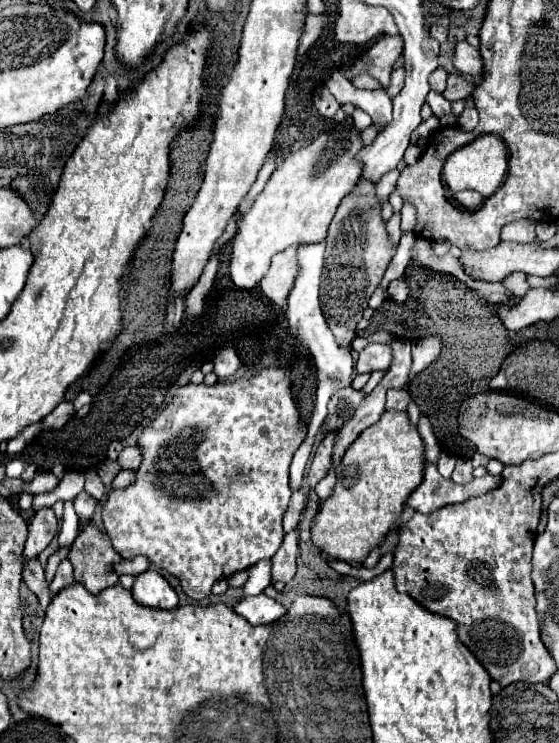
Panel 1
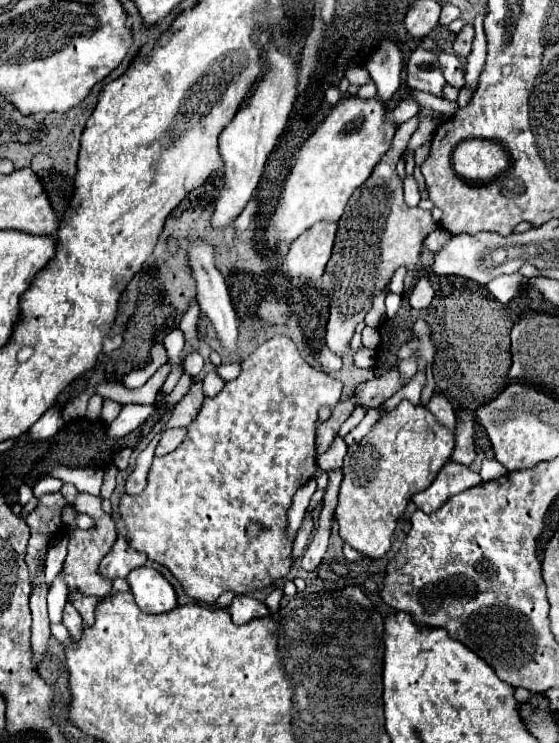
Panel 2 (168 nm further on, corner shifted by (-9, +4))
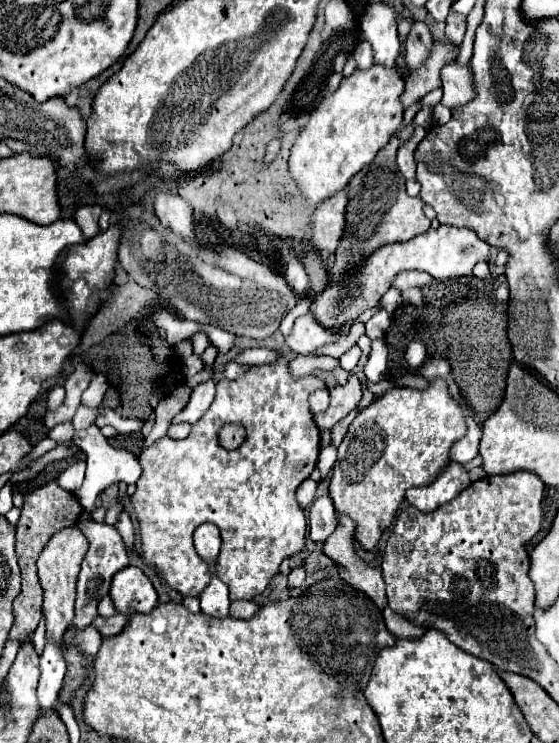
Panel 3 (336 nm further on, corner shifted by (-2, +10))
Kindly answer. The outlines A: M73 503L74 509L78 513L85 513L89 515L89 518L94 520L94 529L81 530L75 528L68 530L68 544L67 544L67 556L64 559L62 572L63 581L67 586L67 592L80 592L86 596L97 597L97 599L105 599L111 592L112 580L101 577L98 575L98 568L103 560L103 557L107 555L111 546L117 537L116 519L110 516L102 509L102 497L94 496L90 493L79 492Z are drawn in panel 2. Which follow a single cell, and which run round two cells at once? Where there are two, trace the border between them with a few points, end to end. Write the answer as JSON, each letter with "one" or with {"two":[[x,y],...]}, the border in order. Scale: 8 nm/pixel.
{"A":"one"}

